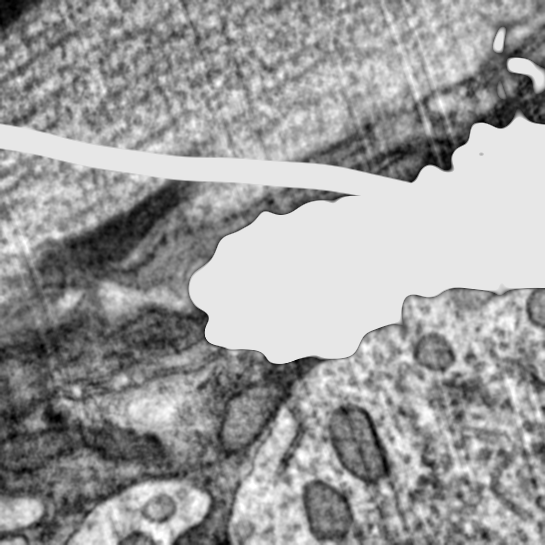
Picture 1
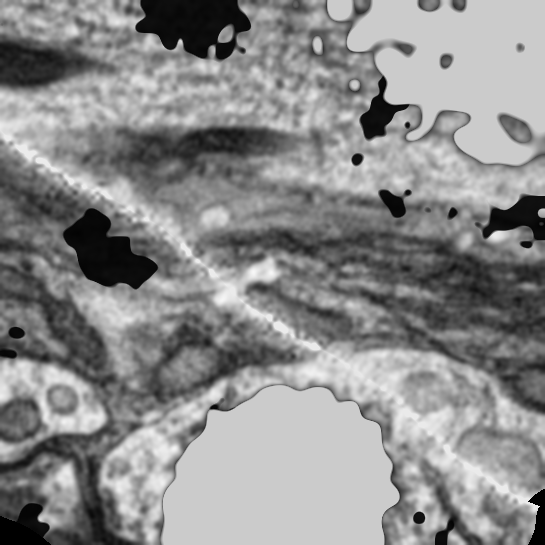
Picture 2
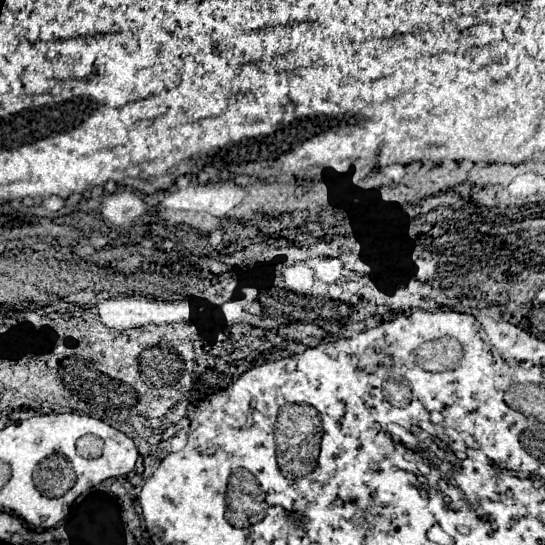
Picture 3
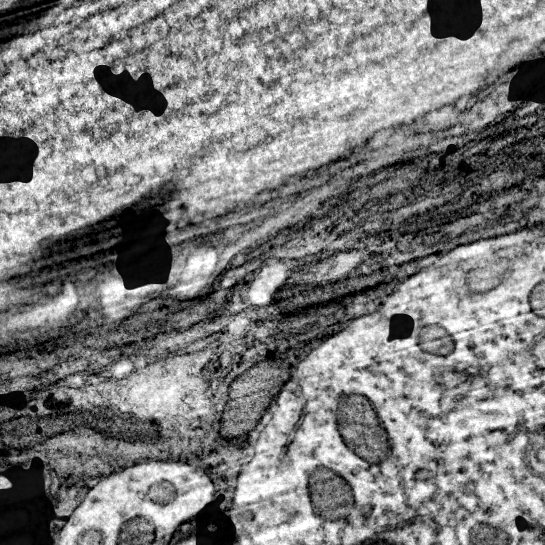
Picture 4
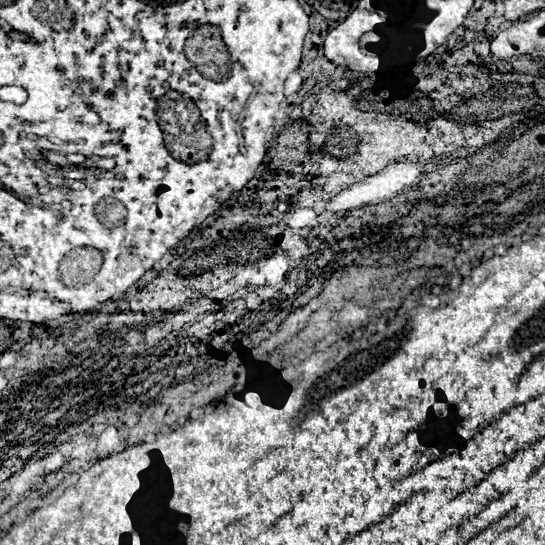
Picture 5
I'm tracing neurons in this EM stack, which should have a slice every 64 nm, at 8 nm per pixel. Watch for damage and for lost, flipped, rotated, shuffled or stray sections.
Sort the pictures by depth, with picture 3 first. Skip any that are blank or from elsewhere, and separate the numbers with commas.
3, 5, 2, 1, 4

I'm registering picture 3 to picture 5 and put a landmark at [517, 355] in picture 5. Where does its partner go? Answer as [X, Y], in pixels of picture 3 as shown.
[79, 102]

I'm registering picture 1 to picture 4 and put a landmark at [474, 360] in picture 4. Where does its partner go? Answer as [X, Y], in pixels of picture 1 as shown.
[473, 373]

